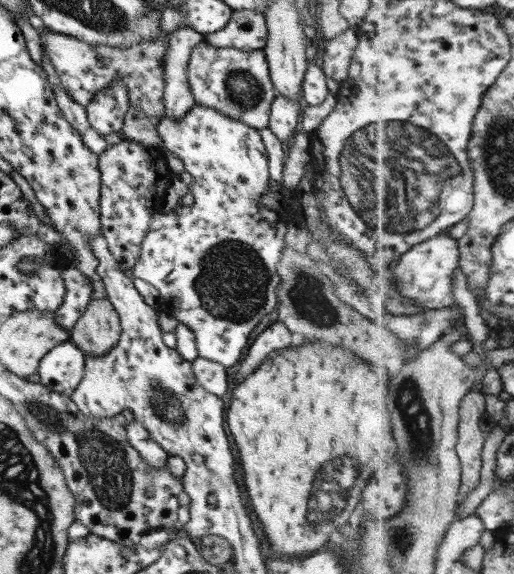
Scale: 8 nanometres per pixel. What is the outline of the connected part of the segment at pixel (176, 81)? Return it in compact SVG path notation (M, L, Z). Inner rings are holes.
M182 27L167 33L168 44L164 51L163 105L164 118L178 121L194 106L194 98L186 83L186 67L195 45L204 35L192 28Z

